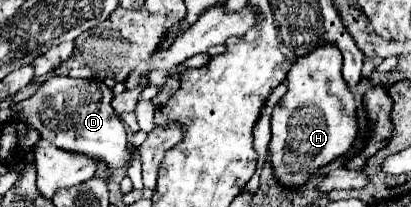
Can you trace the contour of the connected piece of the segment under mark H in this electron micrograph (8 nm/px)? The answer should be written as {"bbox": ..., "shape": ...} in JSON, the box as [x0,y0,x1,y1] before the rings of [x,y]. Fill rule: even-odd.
{"bbox":[269,44,359,190],"shape":[[[327,44],[299,58],[287,74],[289,90],[273,108],[273,138],[269,142],[275,178],[287,190],[301,188],[323,166],[345,156],[359,136],[357,104],[341,76],[341,66],[341,52]]]}

